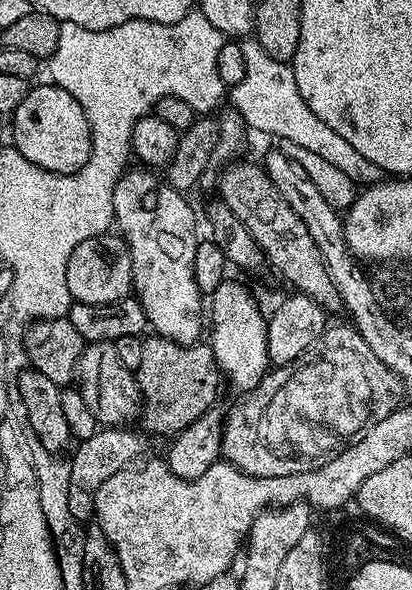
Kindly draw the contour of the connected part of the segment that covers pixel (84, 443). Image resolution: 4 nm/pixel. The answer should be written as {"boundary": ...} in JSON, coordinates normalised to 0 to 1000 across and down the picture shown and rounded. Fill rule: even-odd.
{"boundary":[[[240,725],[223,739],[197,744],[177,758],[180,771],[165,776],[170,805],[165,807],[165,861],[175,875],[192,881],[216,880],[223,871],[223,846],[228,836],[282,800],[308,795],[318,786],[333,785],[354,763],[357,744],[325,725]]]}

